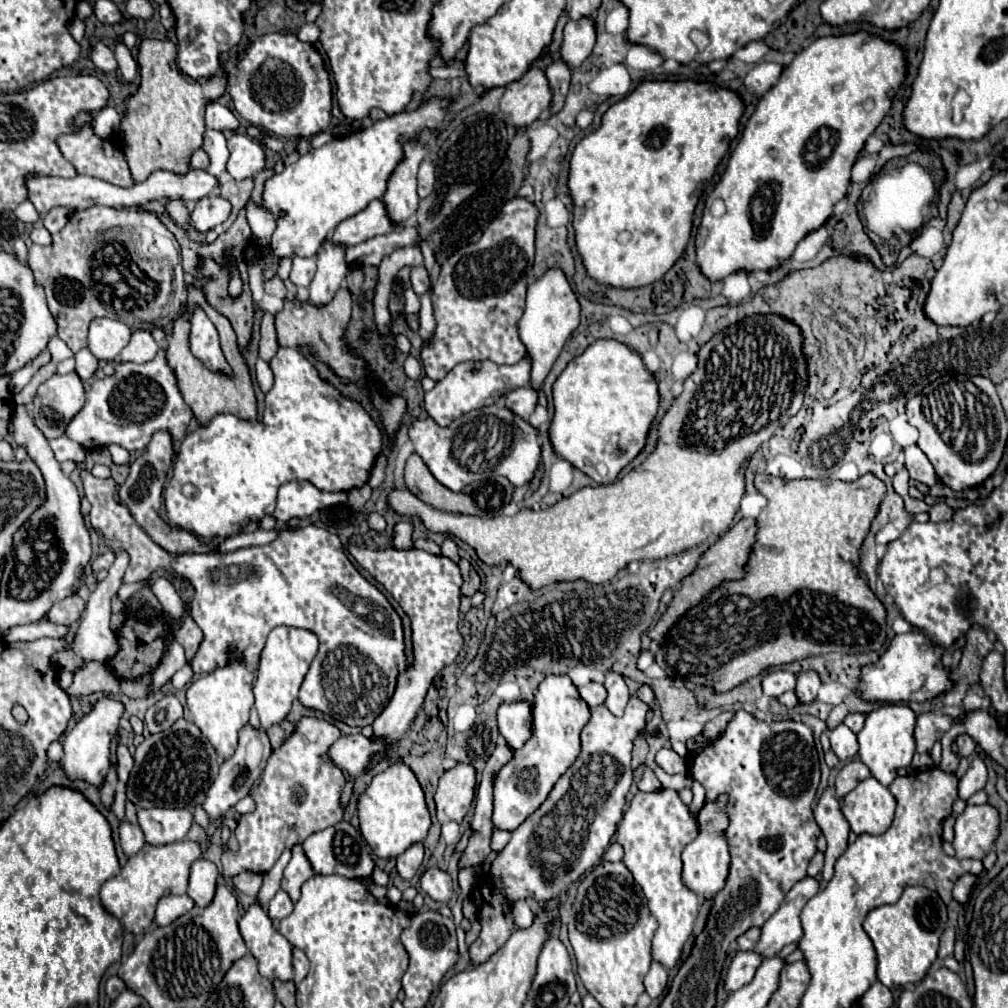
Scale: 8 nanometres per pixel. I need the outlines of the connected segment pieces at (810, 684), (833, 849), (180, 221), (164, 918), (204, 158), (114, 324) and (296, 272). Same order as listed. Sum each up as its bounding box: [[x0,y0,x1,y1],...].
[[796,672,820,704],[814,788,850,880],[162,198,190,230],[154,894,194,926],[190,148,210,168],[88,318,130,362],[290,258,316,286]]

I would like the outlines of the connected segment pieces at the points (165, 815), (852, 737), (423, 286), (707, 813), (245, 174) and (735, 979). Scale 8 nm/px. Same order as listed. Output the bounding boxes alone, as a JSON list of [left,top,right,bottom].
[[138,808,194,846],[828,724,858,760],[410,270,430,296],[682,794,728,898],[226,132,266,180],[724,950,762,992]]

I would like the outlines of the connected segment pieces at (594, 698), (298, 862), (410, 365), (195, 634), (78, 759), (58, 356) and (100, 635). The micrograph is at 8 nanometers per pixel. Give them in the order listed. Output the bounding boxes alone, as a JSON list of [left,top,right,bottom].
[[574,680,606,708],[282,844,314,902],[404,356,422,378],[174,616,202,660],[62,696,124,784],[48,336,72,364],[52,552,128,672]]

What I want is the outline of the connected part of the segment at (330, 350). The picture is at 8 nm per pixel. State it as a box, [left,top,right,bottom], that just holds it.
[274,288,366,384]

